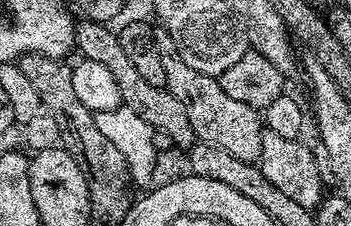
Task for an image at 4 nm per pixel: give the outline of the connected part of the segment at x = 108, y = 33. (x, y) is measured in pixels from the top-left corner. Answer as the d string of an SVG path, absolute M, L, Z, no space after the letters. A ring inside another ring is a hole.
M86 18L79 20L75 24L75 46L77 52L85 60L103 63L104 67L112 73L116 78L116 85L120 89L122 105L135 112L143 121L152 126L157 132L162 132L167 139L182 151L188 151L196 143L192 125L188 120L188 113L184 108L184 103L176 95L165 88L153 87L152 83L148 83L146 79L141 78L136 67L129 62L125 56L125 52L121 49L117 32L105 22L92 21Z

